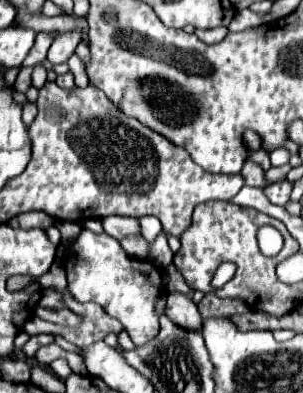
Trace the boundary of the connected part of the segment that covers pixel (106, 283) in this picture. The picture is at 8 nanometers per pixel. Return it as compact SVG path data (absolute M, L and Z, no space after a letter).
M85 228L77 236L77 240L71 244L71 250L65 258L65 268L67 268L65 272L67 272L67 282L69 282L67 290L75 296L75 300L77 302L95 302L95 304L103 306L109 316L117 318L123 324L123 328L129 332L135 346L143 346L147 340L151 340L159 332L159 316L155 310L157 298L161 294L161 288L157 284L163 284L163 274L161 274L159 266L155 266L149 260L129 258L113 236L109 236L105 232L95 234Z

